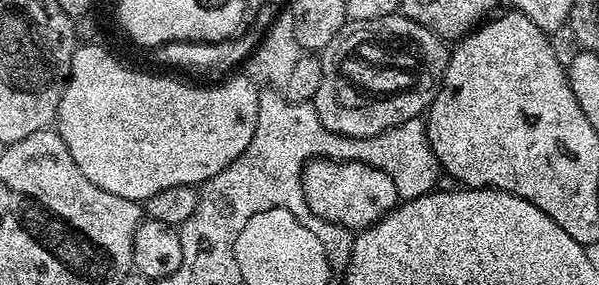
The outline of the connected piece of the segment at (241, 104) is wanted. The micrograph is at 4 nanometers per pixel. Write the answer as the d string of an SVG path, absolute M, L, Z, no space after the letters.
M78 45L55 123L57 135L67 144L67 152L71 152L83 176L95 188L144 204L155 192L163 192L163 188L200 187L211 176L223 172L251 144L261 99L258 83L252 77L229 78L222 86L188 86L161 74L132 70L105 49L104 45Z

